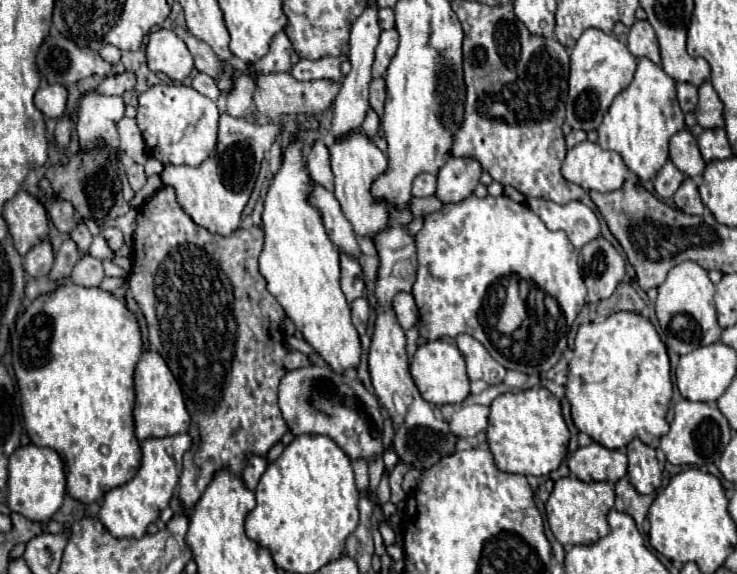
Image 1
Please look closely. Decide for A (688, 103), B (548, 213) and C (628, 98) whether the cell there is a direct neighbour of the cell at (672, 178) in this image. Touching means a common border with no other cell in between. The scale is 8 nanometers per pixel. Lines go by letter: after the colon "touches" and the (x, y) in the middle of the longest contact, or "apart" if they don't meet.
A: apart
B: apart
C: touches (660, 170)

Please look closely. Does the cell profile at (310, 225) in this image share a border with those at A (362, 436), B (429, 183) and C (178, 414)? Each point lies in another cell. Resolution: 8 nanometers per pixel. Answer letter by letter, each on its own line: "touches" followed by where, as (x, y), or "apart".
A: touches (335, 370)
B: apart
C: apart

